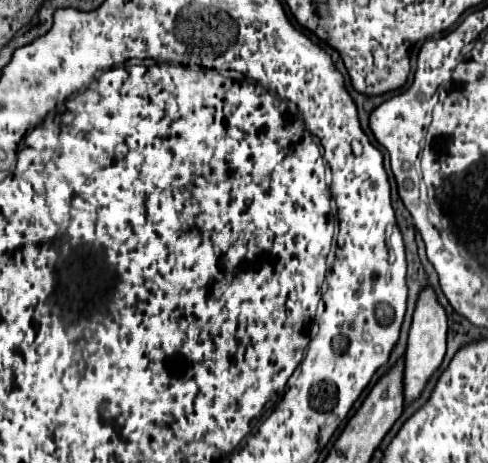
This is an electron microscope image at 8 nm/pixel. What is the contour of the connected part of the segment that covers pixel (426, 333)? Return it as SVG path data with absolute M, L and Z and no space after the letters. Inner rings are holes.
M423 287L423 291L417 297L411 329L409 329L409 343L405 353L405 405L409 405L413 399L417 399L429 381L429 377L435 373L435 369L441 365L445 357L445 335L447 335L447 323L445 323L445 309L439 305L437 295L433 287Z

